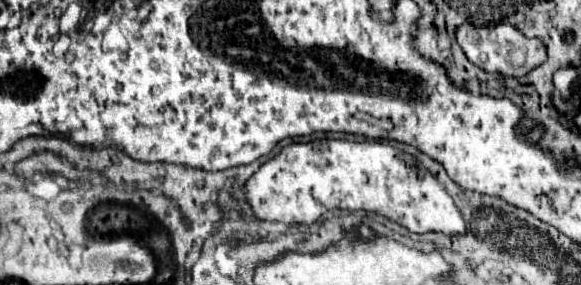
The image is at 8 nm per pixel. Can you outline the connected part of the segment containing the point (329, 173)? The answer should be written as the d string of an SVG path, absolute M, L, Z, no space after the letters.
M316 140L308 144L290 144L284 146L282 152L270 162L262 164L256 174L246 184L246 200L252 204L254 214L262 220L278 220L284 224L314 224L324 212L334 208L344 210L368 210L378 212L402 226L410 232L442 232L442 234L464 234L466 224L462 214L454 206L450 194L440 186L440 182L426 174L426 178L418 176L418 170L398 158L398 150L382 142L350 142L347 140Z

